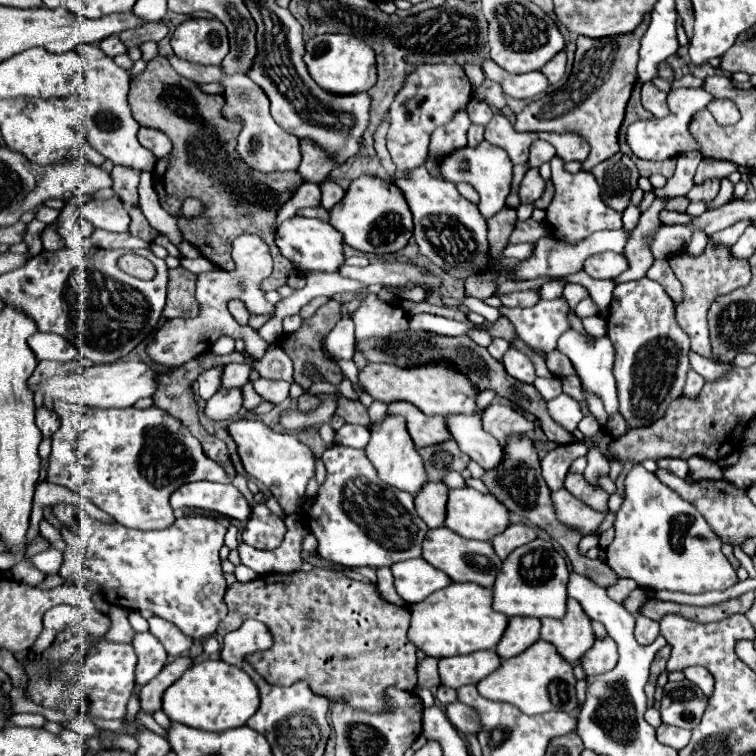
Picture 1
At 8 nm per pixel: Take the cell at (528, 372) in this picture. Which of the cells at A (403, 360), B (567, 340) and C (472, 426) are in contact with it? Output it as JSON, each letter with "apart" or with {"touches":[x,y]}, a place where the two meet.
{"A":{"touches":[511,375]},"B":"apart","C":"apart"}

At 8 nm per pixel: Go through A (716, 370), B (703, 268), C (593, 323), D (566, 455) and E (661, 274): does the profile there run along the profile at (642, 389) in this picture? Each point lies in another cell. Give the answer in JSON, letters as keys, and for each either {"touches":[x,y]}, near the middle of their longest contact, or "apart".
{"A":{"touches":[689,360]},"B":{"touches":[681,327]},"C":{"touches":[607,326]},"D":"apart","E":{"touches":[662,286]}}

